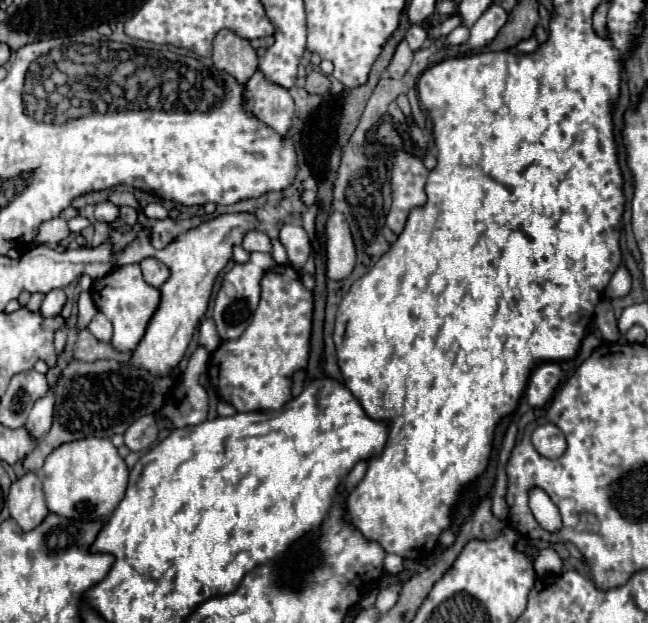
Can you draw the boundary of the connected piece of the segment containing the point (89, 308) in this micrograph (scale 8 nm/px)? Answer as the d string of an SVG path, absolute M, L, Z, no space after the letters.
M81 292L79 294L79 328L85 328L95 314L97 314L97 308L95 308L95 304L91 300L91 294Z

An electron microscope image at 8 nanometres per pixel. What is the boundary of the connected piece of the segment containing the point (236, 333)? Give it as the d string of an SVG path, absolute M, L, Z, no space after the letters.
M251 252L251 260L247 264L235 264L223 278L221 282L221 290L217 292L215 298L215 312L213 312L213 320L217 326L217 334L221 338L221 342L227 340L237 340L241 336L241 332L245 332L245 328L249 326L249 322L253 320L255 308L259 304L259 280L261 276L275 266L275 260L271 258L271 254L261 254L261 252Z

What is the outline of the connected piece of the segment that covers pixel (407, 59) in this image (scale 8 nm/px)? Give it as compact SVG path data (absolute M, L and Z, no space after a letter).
M405 40L397 46L397 50L395 50L395 56L393 56L393 60L391 60L391 64L389 64L389 68L387 68L387 74L391 76L391 78L403 78L403 74L409 70L409 66L411 66L411 62L413 62L413 50L409 48L409 44L405 44Z

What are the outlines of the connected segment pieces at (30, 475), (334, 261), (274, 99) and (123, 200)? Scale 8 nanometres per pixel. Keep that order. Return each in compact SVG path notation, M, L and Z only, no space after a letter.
M27 472L23 478L11 484L11 492L7 496L11 518L19 524L21 530L29 532L45 520L49 512L45 512L45 496L41 480L35 472Z
M333 212L327 220L327 260L329 260L327 272L331 280L349 278L357 262L353 236L341 212Z
M257 70L247 80L247 108L263 120L267 126L277 130L281 136L285 136L293 122L293 98L287 88L281 88L279 84L273 84L261 76L261 70Z
M113 192L109 195L108 200L119 208L122 206L138 207L136 198L130 192Z

